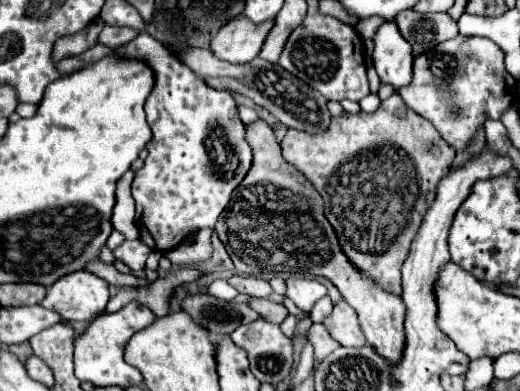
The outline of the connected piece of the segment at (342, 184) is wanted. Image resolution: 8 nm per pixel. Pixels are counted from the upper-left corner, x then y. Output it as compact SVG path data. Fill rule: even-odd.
M392 95L382 101L376 113L358 113L358 115L344 115L334 117L328 131L318 135L308 135L296 129L288 129L286 137L282 139L282 155L288 163L292 163L322 195L324 201L324 215L330 219L344 255L348 261L374 279L384 291L392 295L402 295L400 287L400 267L408 257L408 249L412 239L416 237L420 223L424 219L424 211L428 207L428 197L436 193L438 181L452 169L460 167L472 155L478 155L484 145L484 129L476 131L472 143L464 147L464 151L456 151L452 145L444 145L446 141L440 133L432 127L430 121L412 113L410 107L402 101L400 95Z

